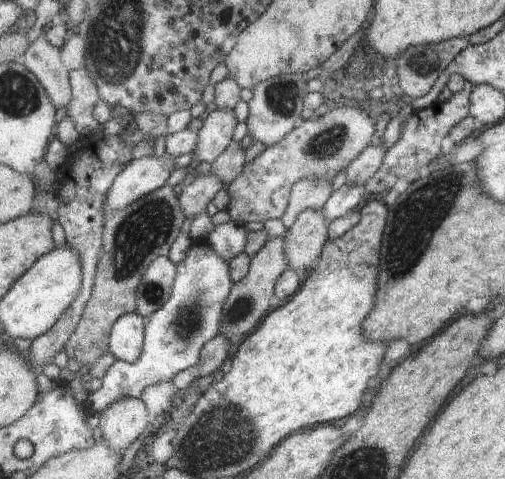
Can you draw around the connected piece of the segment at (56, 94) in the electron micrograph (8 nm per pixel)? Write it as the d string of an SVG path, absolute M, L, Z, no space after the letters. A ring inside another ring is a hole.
M44 35L29 45L24 65L39 78L57 109L68 108L73 100L70 70L63 64L60 48L55 48Z

